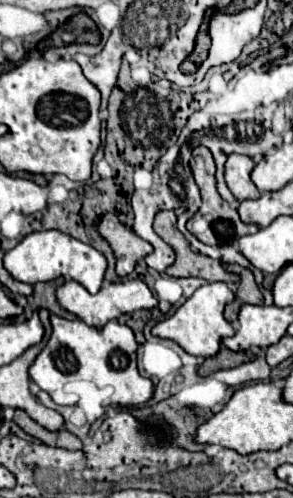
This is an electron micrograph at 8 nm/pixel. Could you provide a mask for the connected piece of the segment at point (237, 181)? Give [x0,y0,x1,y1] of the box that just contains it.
[226,154,260,200]

